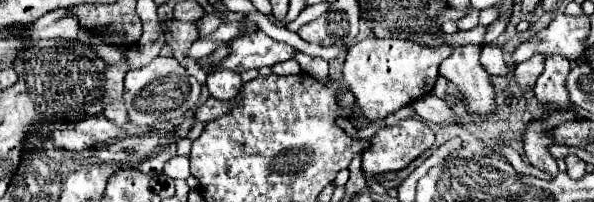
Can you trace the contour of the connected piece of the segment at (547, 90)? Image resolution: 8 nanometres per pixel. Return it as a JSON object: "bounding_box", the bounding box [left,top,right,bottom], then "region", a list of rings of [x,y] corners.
{"bounding_box":[534,56,570,106],"region":[[[546,56],[544,62],[544,72],[534,84],[534,94],[536,98],[546,104],[552,102],[554,106],[566,106],[570,102],[568,92],[564,88],[566,76],[570,72],[570,60],[564,56]]]}

